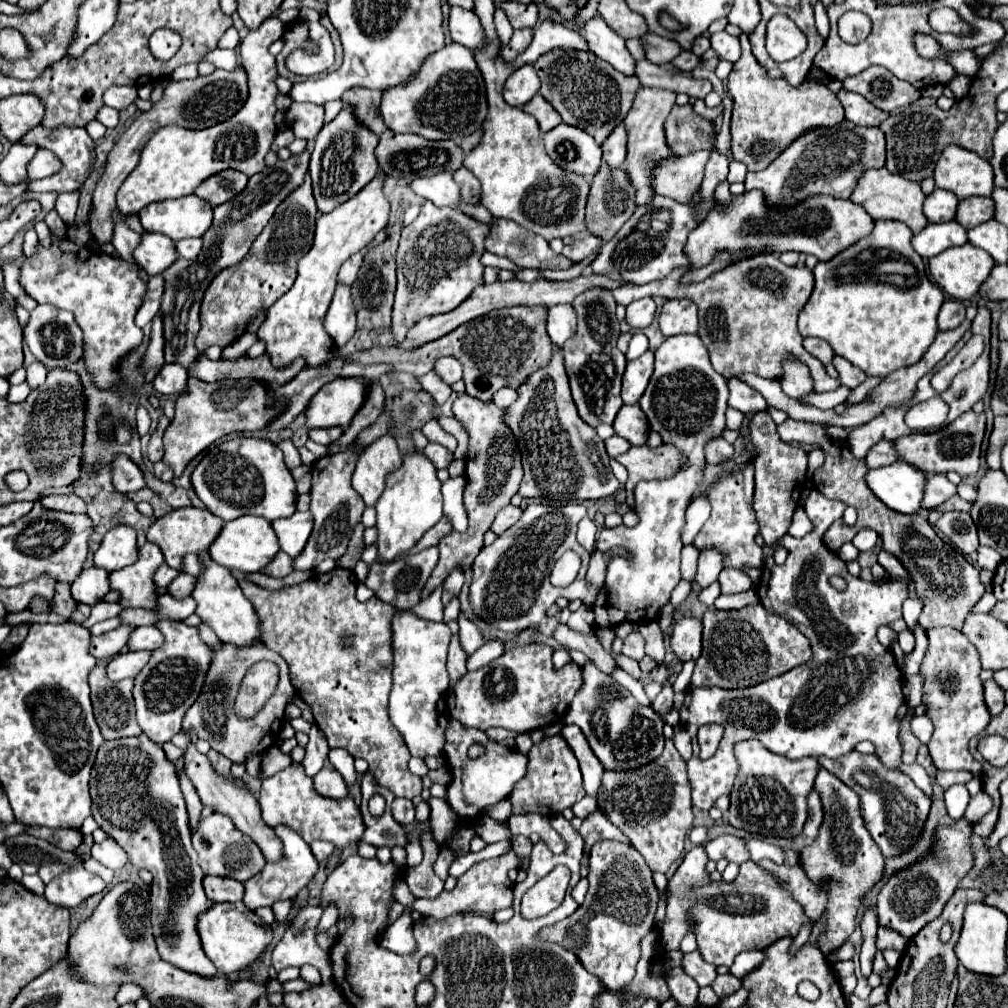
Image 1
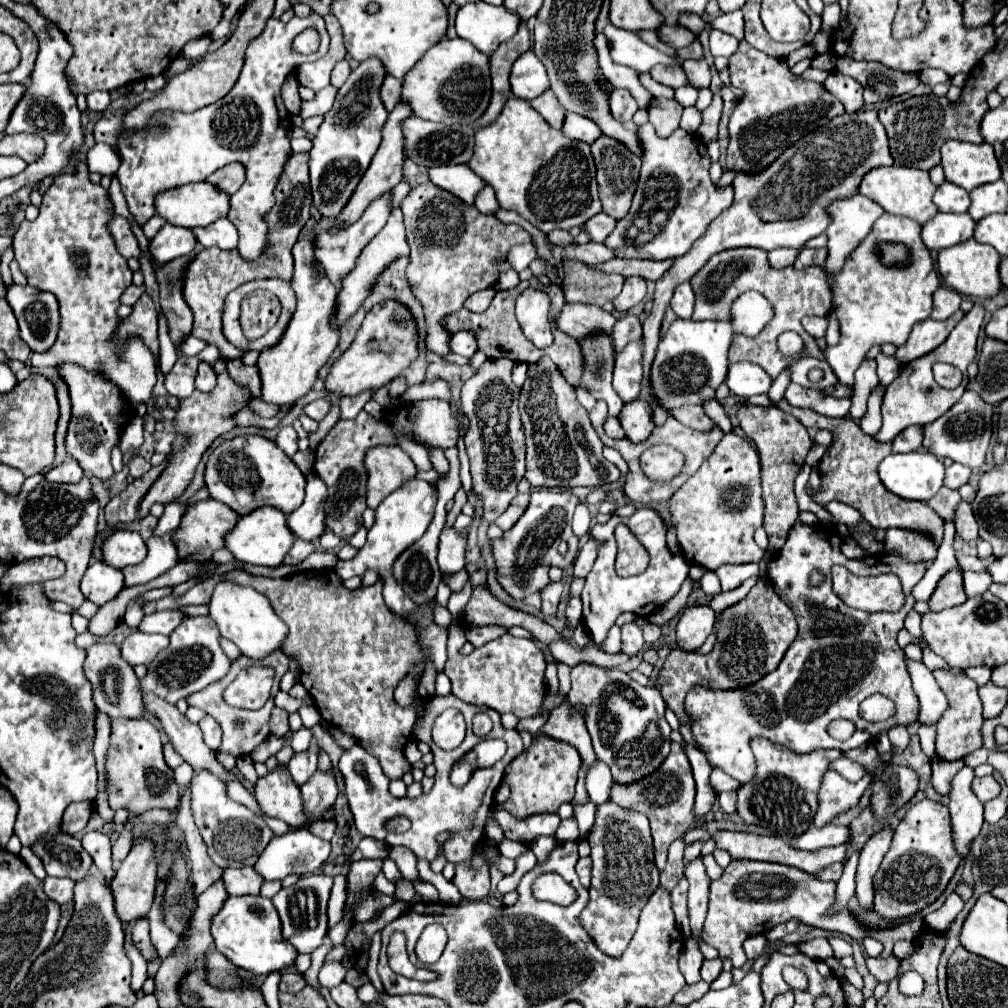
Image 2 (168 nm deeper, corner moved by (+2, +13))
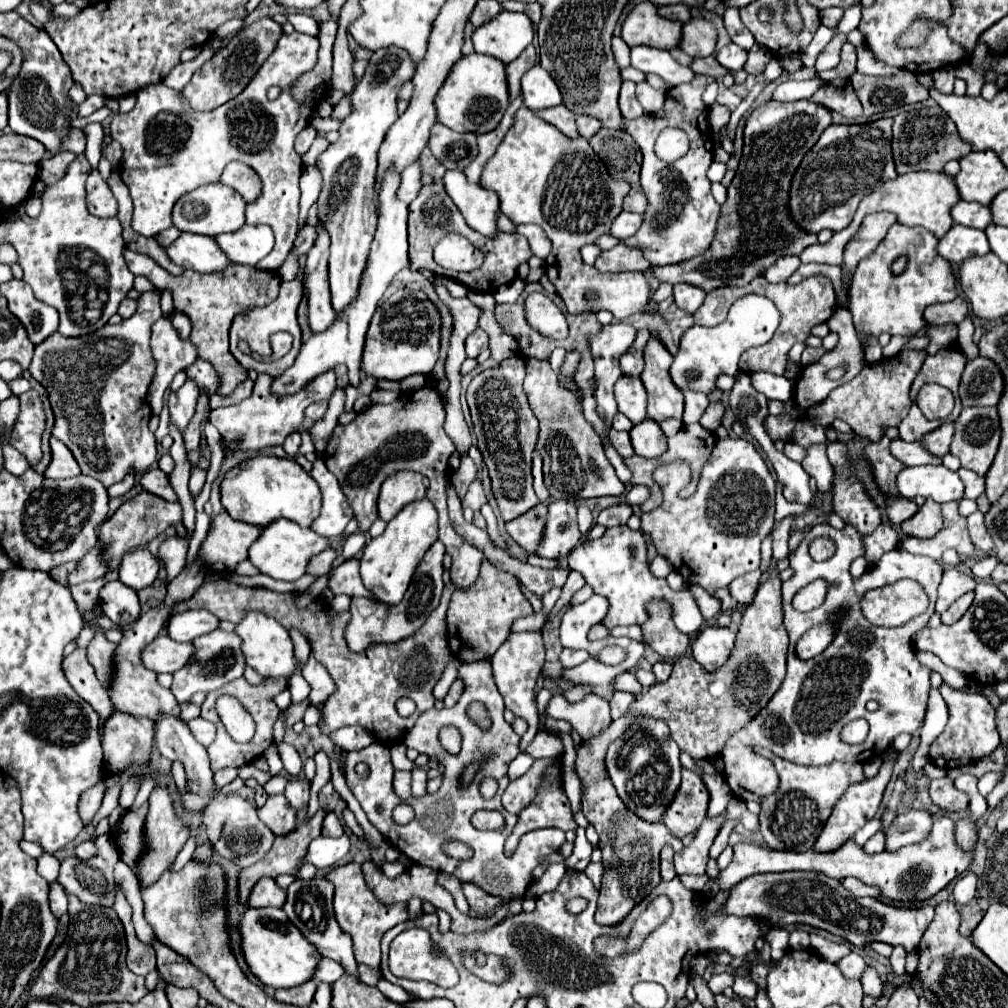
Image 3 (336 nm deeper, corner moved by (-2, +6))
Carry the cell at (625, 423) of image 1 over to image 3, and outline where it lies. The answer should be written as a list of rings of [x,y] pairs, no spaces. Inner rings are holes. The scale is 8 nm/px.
[[[645,419],[631,429],[631,443],[637,455],[641,457],[657,457],[667,447],[667,437],[661,431],[659,423],[653,419]]]

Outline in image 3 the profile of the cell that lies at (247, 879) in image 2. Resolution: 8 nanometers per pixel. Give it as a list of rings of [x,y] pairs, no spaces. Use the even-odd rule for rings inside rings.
[[[261,877],[251,889],[249,907],[281,907],[285,903],[285,891],[275,885],[273,877]]]

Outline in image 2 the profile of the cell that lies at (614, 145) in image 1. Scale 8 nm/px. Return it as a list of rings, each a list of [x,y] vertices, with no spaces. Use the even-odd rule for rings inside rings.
[[[613,90],[609,104],[611,104],[611,114],[615,116],[615,120],[631,120],[633,114],[639,110],[629,90]]]

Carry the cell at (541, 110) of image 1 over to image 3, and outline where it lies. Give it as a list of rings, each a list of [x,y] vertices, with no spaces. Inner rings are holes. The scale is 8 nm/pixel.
[[[555,105],[555,107],[547,107],[547,109],[541,109],[537,111],[537,115],[555,125],[563,135],[567,137],[577,137],[577,127],[575,127],[575,115],[565,107],[565,105]]]

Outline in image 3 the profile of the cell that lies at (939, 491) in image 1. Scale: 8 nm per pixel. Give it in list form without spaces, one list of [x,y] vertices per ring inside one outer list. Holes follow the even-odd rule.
[[[961,467],[957,473],[959,473],[959,477],[961,477],[963,485],[965,485],[965,493],[963,493],[963,497],[977,499],[977,497],[985,491],[985,479],[983,479],[983,477],[979,477],[979,475],[975,475],[973,471],[963,469],[963,467]]]

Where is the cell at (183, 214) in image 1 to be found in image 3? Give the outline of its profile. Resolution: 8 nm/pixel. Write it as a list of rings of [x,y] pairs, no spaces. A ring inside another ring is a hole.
[[[213,183],[199,187],[191,193],[185,193],[173,207],[173,225],[179,231],[189,231],[189,233],[199,233],[199,235],[219,235],[219,233],[229,233],[237,231],[245,223],[245,201],[243,197],[233,191],[227,185]]]

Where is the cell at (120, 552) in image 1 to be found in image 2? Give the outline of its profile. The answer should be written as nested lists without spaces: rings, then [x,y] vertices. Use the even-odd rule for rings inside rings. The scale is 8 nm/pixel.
[[[117,530],[103,542],[103,560],[117,570],[141,564],[141,560],[145,560],[145,552],[147,546],[143,538],[131,530]]]

